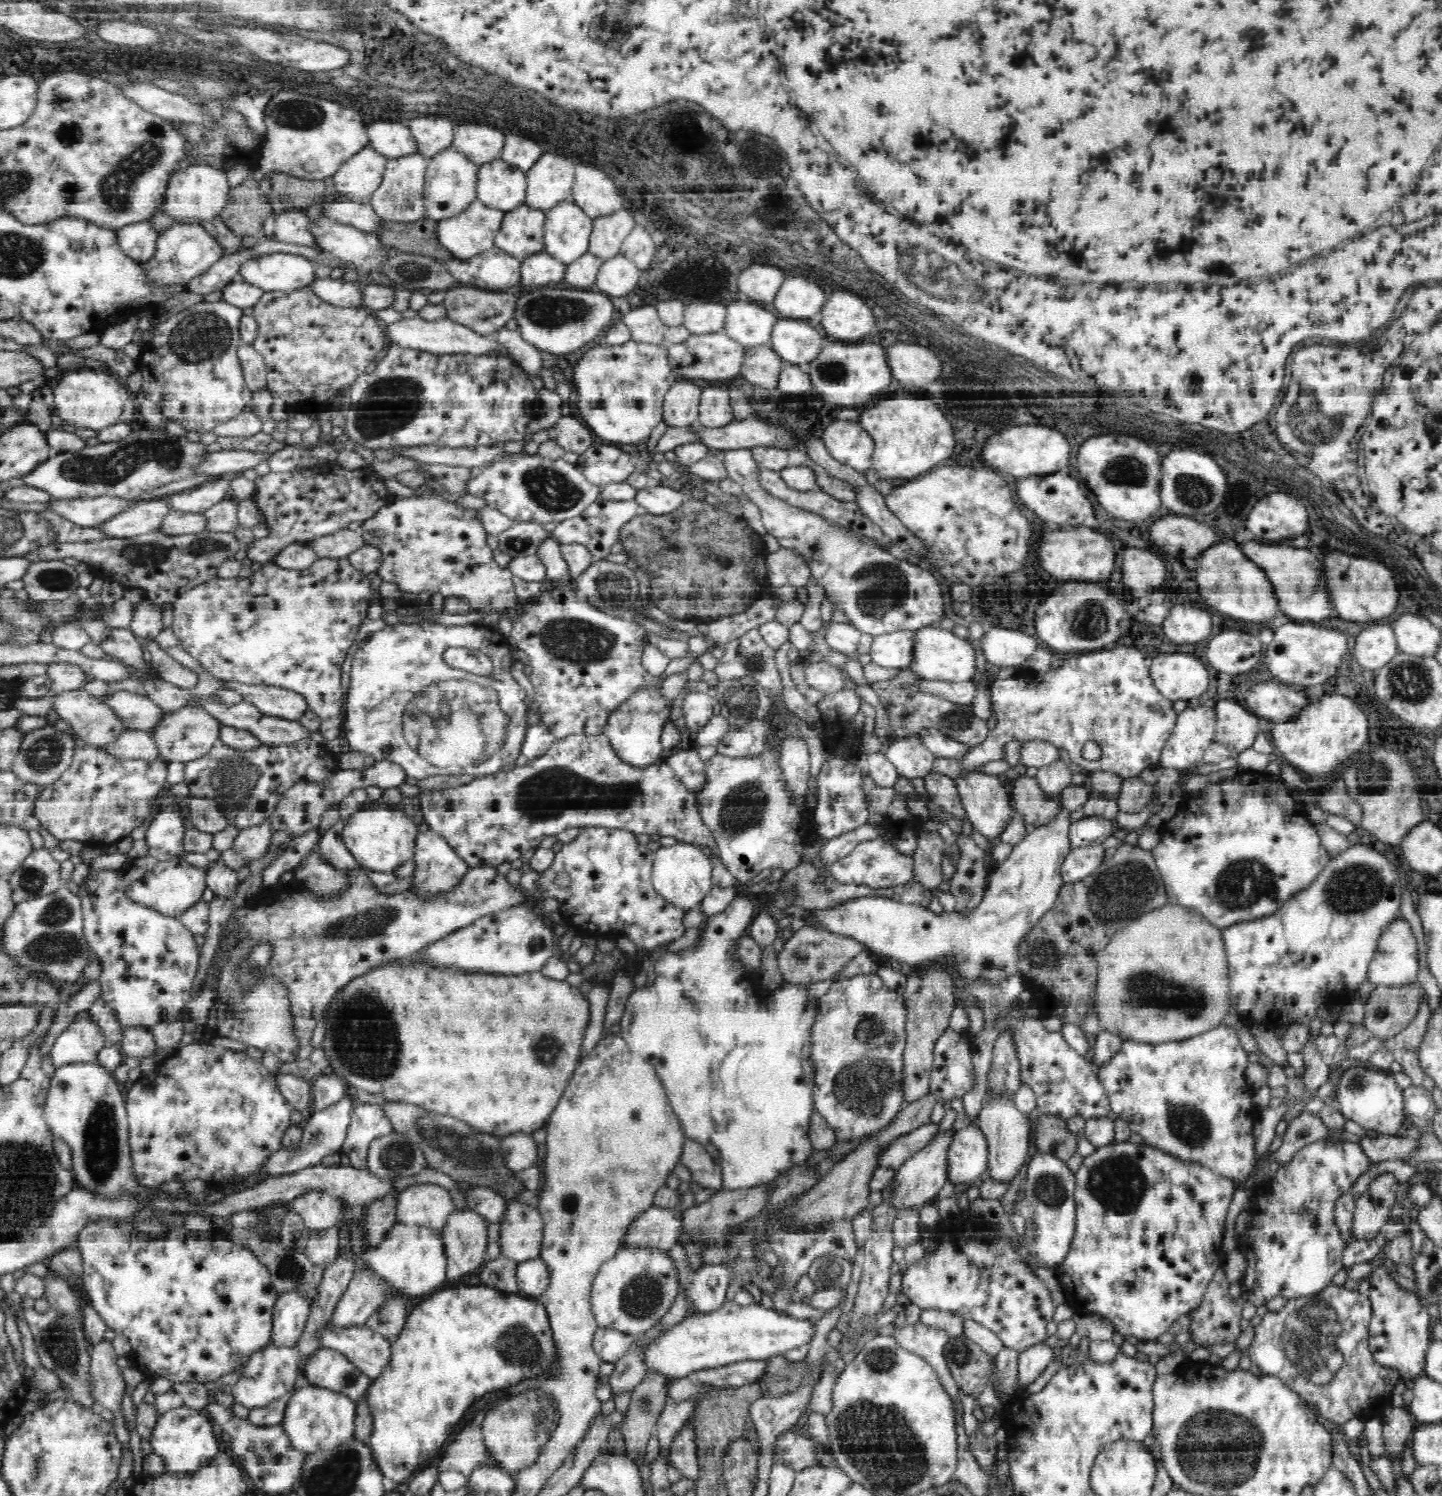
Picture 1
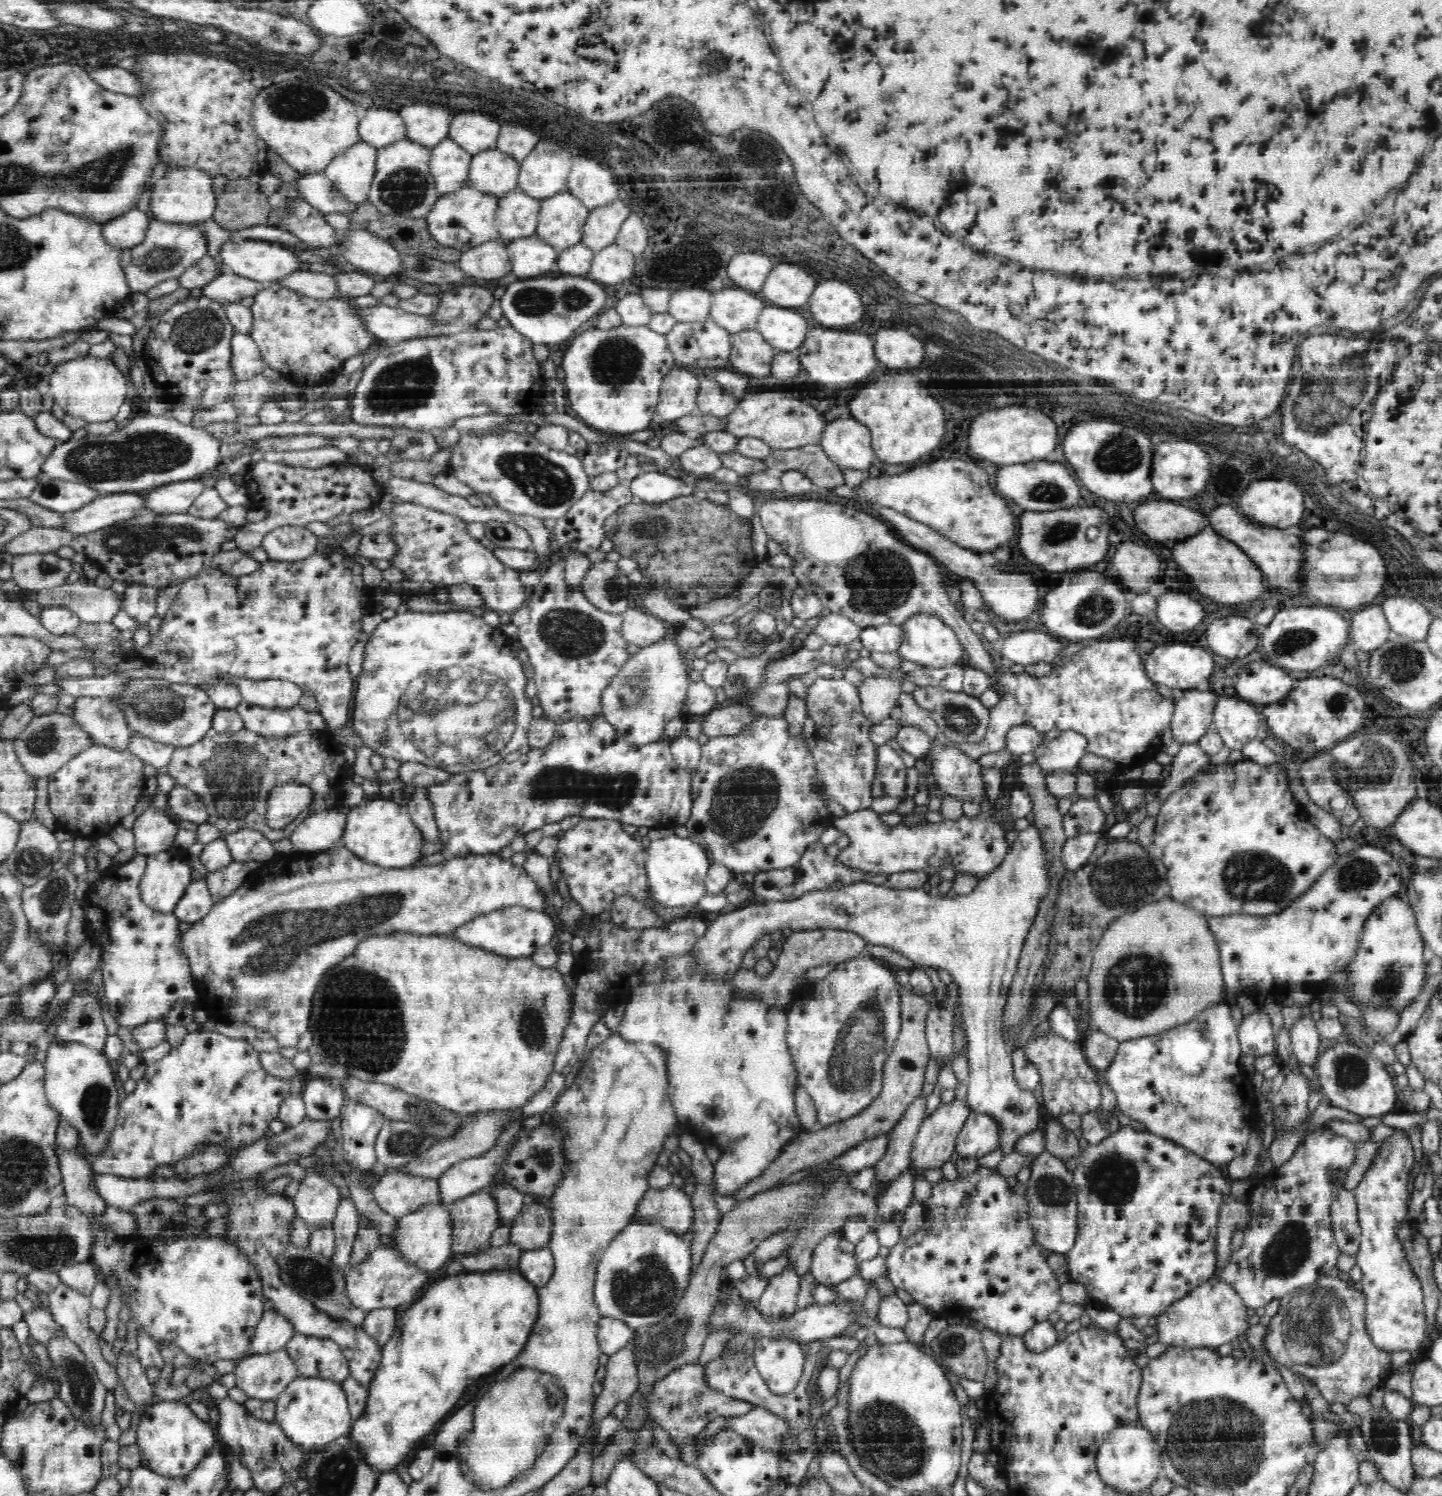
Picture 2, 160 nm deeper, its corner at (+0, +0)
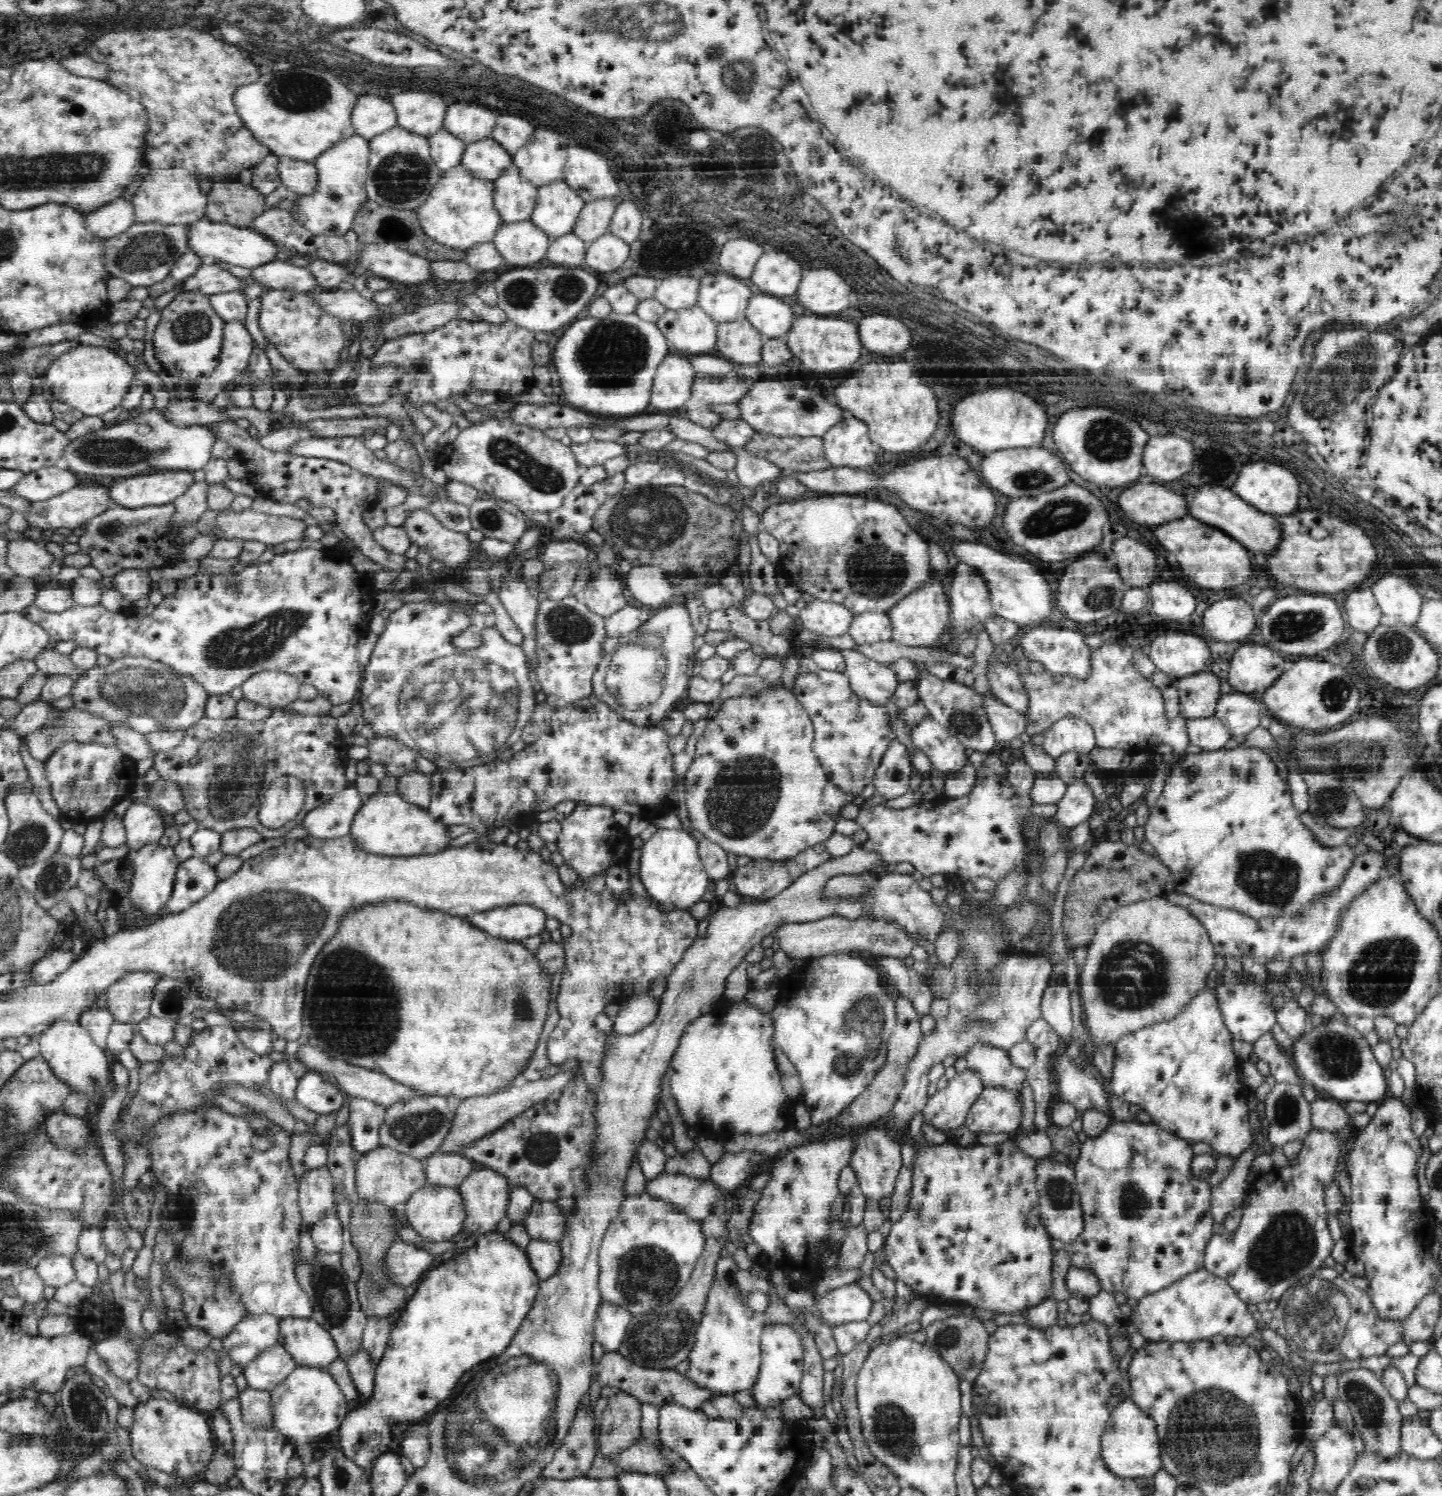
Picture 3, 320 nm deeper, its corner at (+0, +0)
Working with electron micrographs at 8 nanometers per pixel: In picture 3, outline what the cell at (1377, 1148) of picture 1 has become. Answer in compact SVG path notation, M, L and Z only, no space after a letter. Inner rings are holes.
M1319 1095L1311 1102L1312 1128L1325 1131L1338 1131L1348 1125L1348 1113L1337 1100Z

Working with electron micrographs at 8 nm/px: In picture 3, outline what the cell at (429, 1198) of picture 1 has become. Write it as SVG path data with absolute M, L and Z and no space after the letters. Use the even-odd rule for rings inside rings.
M378 1146L375 1150L356 1159L356 1190L363 1202L383 1204L384 1207L396 1208L408 1203L412 1196L428 1187L423 1160L401 1154L394 1148Z

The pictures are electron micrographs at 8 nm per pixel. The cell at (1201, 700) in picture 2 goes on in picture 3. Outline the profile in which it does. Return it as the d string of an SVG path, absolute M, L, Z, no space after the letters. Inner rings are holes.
M1206 671L1188 679L1177 680L1180 696L1180 715L1184 720L1215 716L1221 696L1221 680L1214 672Z

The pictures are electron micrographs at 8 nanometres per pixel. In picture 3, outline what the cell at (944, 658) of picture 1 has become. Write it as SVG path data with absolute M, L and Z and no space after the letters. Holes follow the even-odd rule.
M932 572L932 580L924 588L916 590L914 594L910 594L904 600L900 600L890 610L888 615L893 625L892 639L906 646L944 646L948 643L949 612L947 585L942 584L940 577Z

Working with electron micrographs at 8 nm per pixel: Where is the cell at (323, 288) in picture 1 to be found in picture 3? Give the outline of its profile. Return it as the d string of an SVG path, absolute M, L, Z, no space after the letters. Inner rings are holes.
M280 262L266 264L252 270L251 277L264 286L265 289L291 290L301 293L309 293L320 289L315 278L306 268L294 266L290 262Z

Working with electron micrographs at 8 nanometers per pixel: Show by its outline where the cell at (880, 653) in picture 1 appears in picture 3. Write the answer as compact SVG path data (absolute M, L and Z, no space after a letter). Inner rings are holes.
M870 612L854 615L848 634L857 645L886 642L892 639L893 625L888 614Z

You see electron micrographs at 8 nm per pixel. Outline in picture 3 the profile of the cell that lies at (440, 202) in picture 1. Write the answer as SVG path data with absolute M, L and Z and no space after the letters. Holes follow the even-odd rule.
M442 128L429 136L429 152L441 172L449 172L461 164L467 145L458 137Z

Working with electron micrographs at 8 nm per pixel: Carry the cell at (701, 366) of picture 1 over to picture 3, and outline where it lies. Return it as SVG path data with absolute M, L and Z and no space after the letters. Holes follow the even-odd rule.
M697 304L677 311L667 310L655 323L666 336L673 353L687 358L698 356L698 354L717 354L717 322L708 316Z

